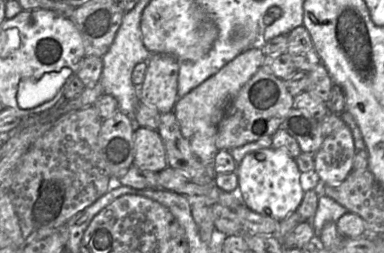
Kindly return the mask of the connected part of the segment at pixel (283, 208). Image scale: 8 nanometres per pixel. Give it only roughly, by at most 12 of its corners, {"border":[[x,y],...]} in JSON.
{"border":[[286,149],[248,153],[238,194],[253,211],[284,220],[316,178]]}

